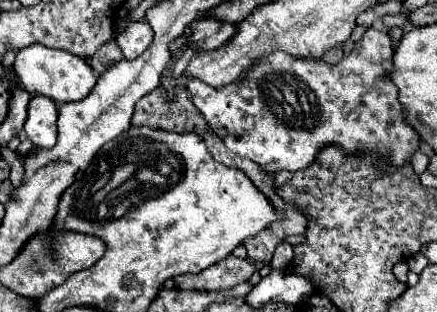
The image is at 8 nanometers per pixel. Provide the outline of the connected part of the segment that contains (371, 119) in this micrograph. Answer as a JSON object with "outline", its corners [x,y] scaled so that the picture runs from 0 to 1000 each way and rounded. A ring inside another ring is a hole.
{"outline":[[[858,87],[840,93],[831,125],[812,144],[808,170],[776,196],[771,208],[748,208],[739,196],[716,202],[707,189],[675,189],[643,163],[620,170],[597,208],[579,215],[547,260],[487,285],[460,260],[432,260],[428,285],[437,324],[465,362],[478,407],[515,452],[519,478],[584,516],[611,554],[634,554],[643,542],[684,548],[698,542],[725,497],[730,471],[753,458],[776,458],[799,490],[867,484],[895,510],[899,535],[918,535],[959,478],[959,433],[922,394],[918,337],[908,330],[913,285],[890,253],[899,234],[899,151],[890,106]]]}

